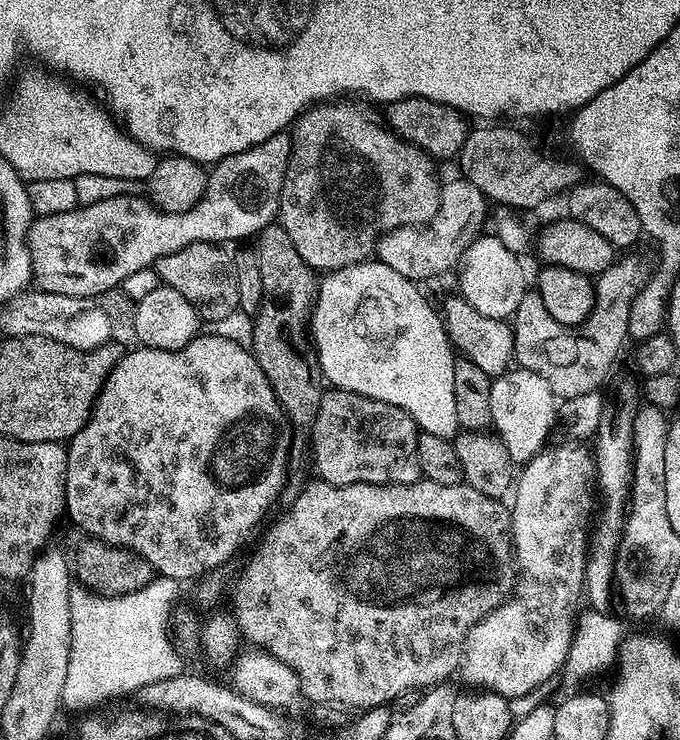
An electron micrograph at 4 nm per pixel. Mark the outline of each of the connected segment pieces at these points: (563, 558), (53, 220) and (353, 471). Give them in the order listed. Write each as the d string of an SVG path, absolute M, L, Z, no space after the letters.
M563 443L558 445L557 448L551 448L551 446L545 447L519 469L518 479L514 484L516 501L511 501L510 504L512 551L518 557L518 594L513 595L511 598L505 600L504 603L499 604L489 616L483 616L473 628L468 629L468 634L462 641L462 673L464 672L465 678L473 684L473 689L497 692L500 696L507 696L509 698L528 694L530 690L534 690L542 682L546 681L546 678L557 675L566 662L567 655L570 651L572 635L575 632L578 609L581 607L582 597L584 596L584 562L588 554L588 542L590 539L590 520L588 524L588 515L592 512L592 492L594 496L594 489L597 487L598 481L596 478L596 461L593 453L589 449L587 452L584 449L587 447L583 443Z
M287 131L250 146L238 154L230 154L216 161L208 172L206 190L202 198L190 210L185 212L161 212L143 195L107 198L94 205L77 206L68 213L37 215L28 225L26 241L30 276L35 287L50 294L70 294L100 298L103 292L111 288L119 289L130 274L143 268L151 268L156 260L164 255L174 254L191 243L212 243L227 245L227 240L255 238L265 226L277 219L280 211L280 182L288 171L288 159L292 157L292 137Z
M333 387L325 391L322 406L318 406L318 418L314 418L310 429L315 475L328 484L412 484L421 479L418 466L420 433L414 418L406 410L389 402L376 401L362 394Z

